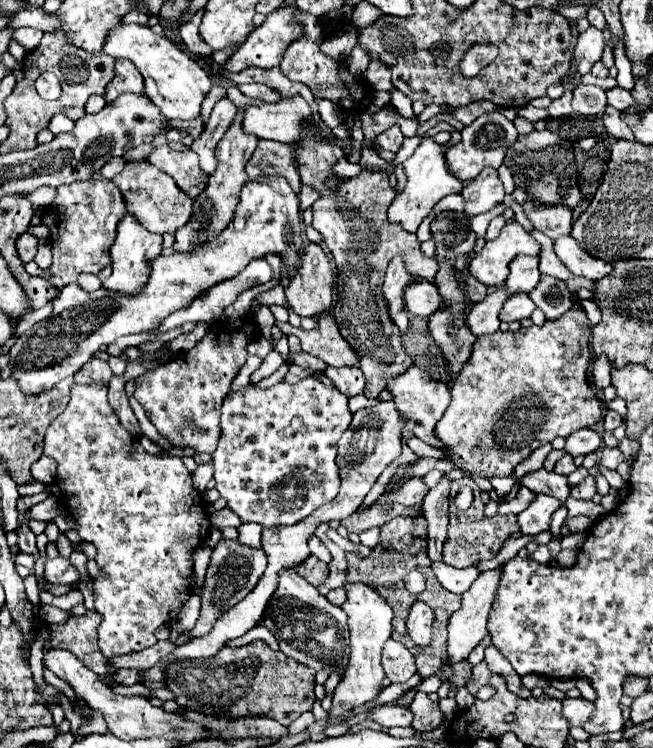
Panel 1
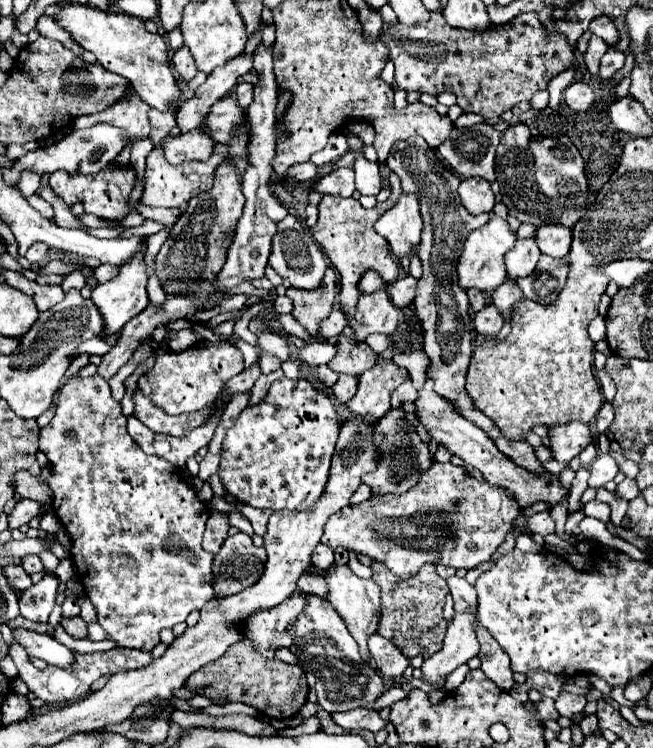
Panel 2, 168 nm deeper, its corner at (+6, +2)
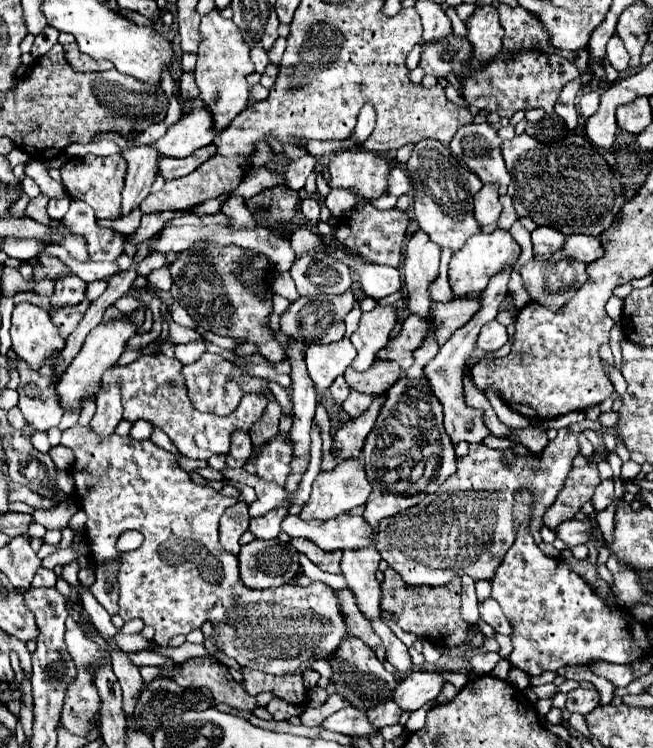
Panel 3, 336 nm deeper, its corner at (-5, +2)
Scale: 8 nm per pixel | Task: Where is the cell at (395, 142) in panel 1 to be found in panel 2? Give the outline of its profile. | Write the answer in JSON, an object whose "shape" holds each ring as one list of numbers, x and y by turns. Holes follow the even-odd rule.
{"shape":[[410,137,402,141,402,145,394,145,388,157,388,167,400,175,404,193,418,193,420,201,420,213,424,219,422,229,422,243,418,249,418,257,424,267,424,275,418,281,416,287,416,315,422,319,424,327,424,351,428,353,432,365,428,369,428,377,434,381,434,389,440,397,450,401,456,411,472,421,476,427,480,427,494,445,510,457,520,467,536,473,536,475,548,475,542,467,542,463,534,455,534,447,526,441,512,441,500,433,496,423,488,419,482,411,478,411,464,389,466,383,466,371,472,357,472,319,470,319,470,303,468,295,460,285,456,283,456,259,460,257,460,247,470,231,482,227,490,217,474,217,470,215,458,197,458,185,460,177,456,177,446,165,438,159,436,151,422,139,422,137]]}

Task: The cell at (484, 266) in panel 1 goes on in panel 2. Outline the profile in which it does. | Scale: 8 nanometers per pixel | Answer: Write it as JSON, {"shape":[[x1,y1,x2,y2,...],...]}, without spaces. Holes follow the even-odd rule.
{"shape":[[496,215,490,217,490,221,484,227,472,231,464,241,464,249,462,249,462,255,456,265,458,285,462,289,476,287,484,293,492,293,504,281,504,253,510,251,514,247,514,243,516,243,516,237,508,229,506,219,500,219]]}

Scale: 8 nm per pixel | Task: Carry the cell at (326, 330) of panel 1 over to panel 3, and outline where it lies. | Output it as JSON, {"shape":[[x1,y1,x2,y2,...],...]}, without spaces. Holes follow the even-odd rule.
{"shape":[[375,359,369,371,355,371,353,367,349,367,345,371,345,381,351,389,375,397,385,393,399,379,399,371,401,367,397,363,391,363,387,359]]}

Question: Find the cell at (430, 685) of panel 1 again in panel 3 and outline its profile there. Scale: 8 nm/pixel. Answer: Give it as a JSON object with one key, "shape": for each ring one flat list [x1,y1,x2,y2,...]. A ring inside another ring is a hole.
{"shape":[[389,699,389,701,379,703,377,707,367,709,367,717,377,729,381,729,385,725,395,725,401,717,401,711,399,711,399,705,393,699]]}

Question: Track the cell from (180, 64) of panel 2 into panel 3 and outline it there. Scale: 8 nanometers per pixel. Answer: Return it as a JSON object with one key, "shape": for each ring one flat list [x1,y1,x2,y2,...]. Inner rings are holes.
{"shape":[[193,71,181,75,181,79,179,79,179,89,181,89,181,97,183,97,183,99,195,99,195,97,199,95,199,89,197,89]]}

